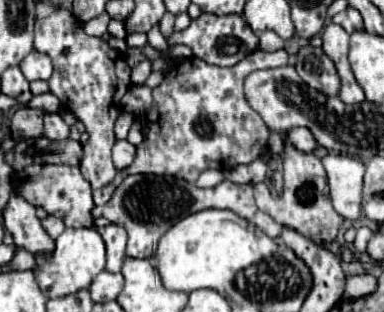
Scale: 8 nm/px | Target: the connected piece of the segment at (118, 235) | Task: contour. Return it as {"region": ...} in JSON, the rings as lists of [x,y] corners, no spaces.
{"region":[[[109,224],[105,228],[97,228],[93,226],[105,240],[107,246],[107,272],[119,272],[125,260],[125,246],[127,246],[127,232],[117,226],[117,224]]]}

